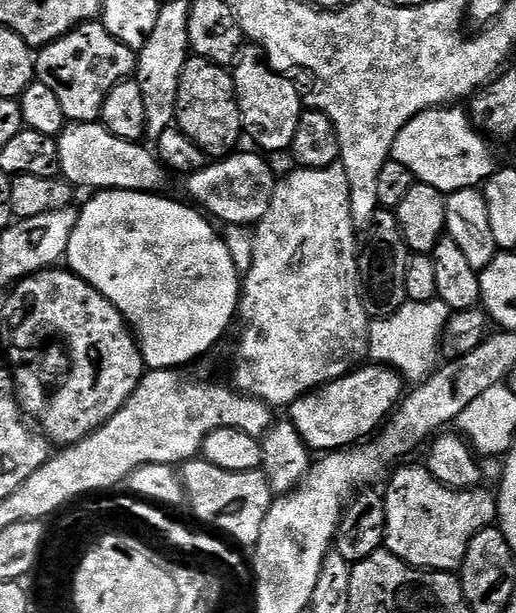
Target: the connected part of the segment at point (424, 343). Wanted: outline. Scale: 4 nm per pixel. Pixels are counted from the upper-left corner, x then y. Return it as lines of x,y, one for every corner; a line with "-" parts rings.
439,300
406,301
390,318
378,318
369,324
369,358
374,363
396,370
406,383
424,382
435,369
439,358
441,333
449,323
449,307

